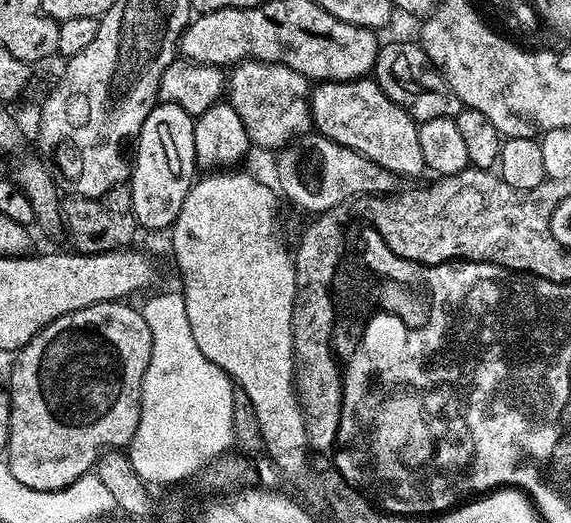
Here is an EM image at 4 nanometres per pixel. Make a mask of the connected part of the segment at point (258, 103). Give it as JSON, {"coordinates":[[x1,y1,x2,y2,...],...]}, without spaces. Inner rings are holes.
{"coordinates":[[241,61,231,70,226,81,226,97,234,111,242,119,248,132,248,140,253,146,268,149,272,141,291,142,295,133,303,134,310,125,310,81,298,71,285,65,271,65,268,61]]}

